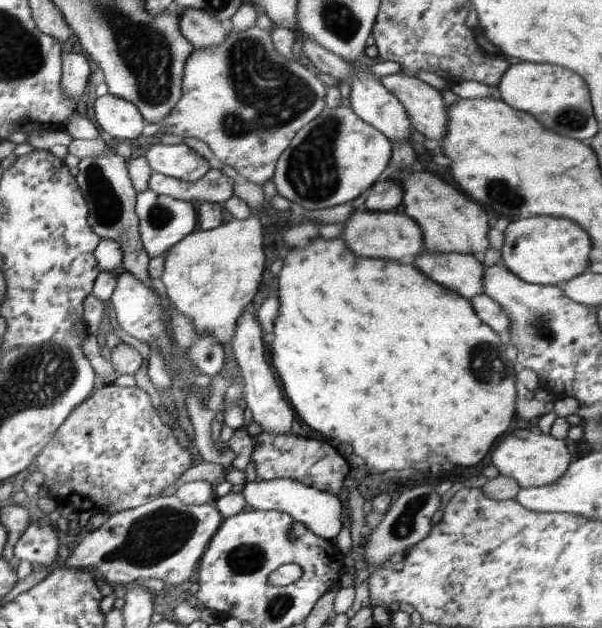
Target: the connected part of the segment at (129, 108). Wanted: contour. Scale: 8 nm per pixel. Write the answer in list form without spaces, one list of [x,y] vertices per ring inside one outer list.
[[[109,92],[94,101],[95,119],[109,135],[121,140],[135,139],[148,123],[133,103]]]

